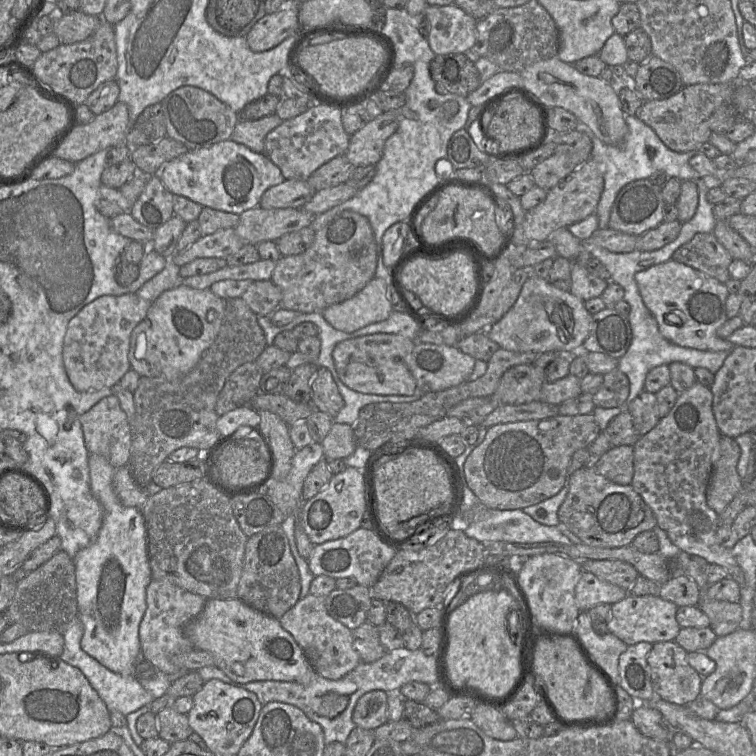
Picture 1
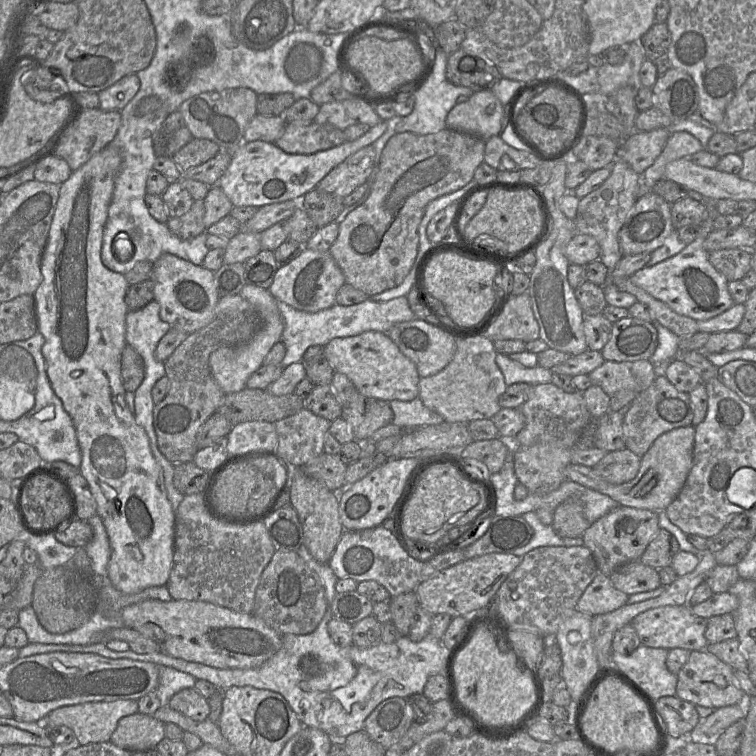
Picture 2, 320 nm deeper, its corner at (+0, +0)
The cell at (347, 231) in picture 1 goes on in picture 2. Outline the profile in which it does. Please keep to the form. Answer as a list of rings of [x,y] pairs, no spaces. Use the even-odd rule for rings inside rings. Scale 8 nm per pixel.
[[[445,128],[439,132],[427,135],[418,135],[412,132],[402,132],[393,135],[388,140],[381,153],[378,173],[376,175],[370,196],[362,205],[358,206],[356,209],[351,211],[343,219],[343,221],[339,223],[338,236],[329,249],[329,253],[331,254],[331,256],[333,257],[345,277],[345,283],[364,292],[369,297],[399,286],[403,282],[405,277],[408,275],[408,273],[411,271],[415,263],[419,247],[418,227],[425,214],[426,206],[432,200],[442,195],[454,192],[468,184],[473,179],[473,175],[476,168],[482,162],[484,162],[484,149],[485,140],[477,136],[473,136],[450,128]]]

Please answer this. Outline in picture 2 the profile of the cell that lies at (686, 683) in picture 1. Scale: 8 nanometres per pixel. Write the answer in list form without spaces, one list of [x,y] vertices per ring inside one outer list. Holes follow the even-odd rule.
[[[707,650],[691,651],[687,662],[677,673],[676,695],[694,705],[718,709],[743,704],[746,695],[738,686],[734,669]]]

